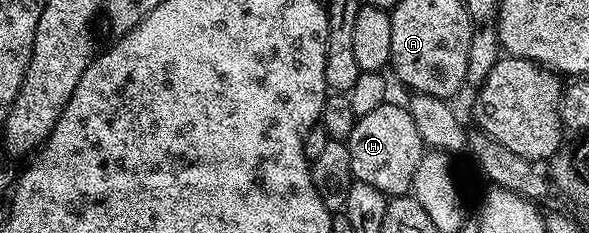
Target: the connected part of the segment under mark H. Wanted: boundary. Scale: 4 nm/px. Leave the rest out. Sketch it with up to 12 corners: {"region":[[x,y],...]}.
{"region":[[404,104],[356,118],[354,181],[386,197],[413,188],[423,144]]}

